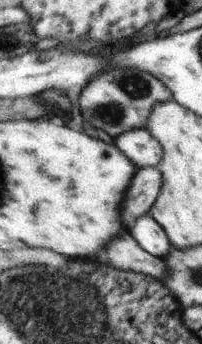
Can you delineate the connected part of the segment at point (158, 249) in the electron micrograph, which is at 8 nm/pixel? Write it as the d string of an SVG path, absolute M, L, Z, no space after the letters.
M151 215L141 216L128 229L128 232L150 254L164 259L171 251L171 240L165 228Z

